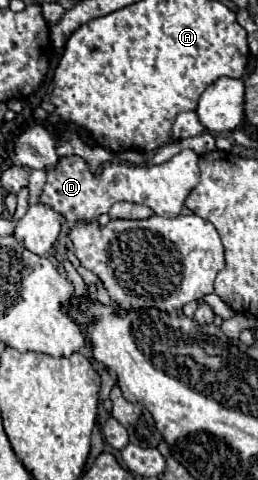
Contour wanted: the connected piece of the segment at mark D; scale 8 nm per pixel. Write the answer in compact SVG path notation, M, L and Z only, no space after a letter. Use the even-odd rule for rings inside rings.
M180 150L174 158L160 166L136 166L128 162L110 162L102 166L98 174L90 172L90 166L80 156L64 156L58 166L48 170L46 184L40 194L40 204L50 206L66 222L92 222L100 214L108 214L116 202L134 202L152 208L158 216L174 218L180 214L186 196L198 184L198 154L192 150Z

